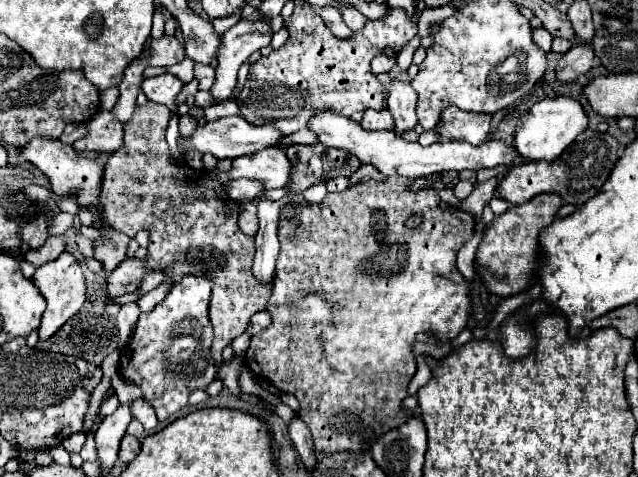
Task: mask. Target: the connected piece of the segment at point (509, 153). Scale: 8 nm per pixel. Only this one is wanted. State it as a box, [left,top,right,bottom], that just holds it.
[309,112,519,178]

